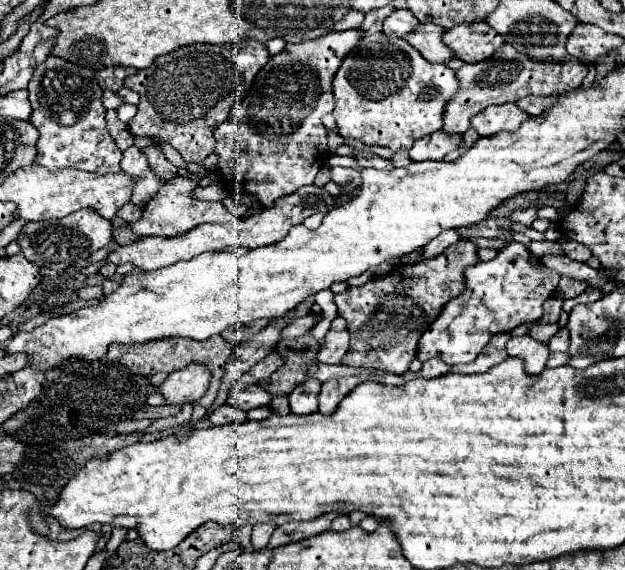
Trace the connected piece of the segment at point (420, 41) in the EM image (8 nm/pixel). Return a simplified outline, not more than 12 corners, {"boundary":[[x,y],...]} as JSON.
{"boundary":[[420,25],[410,37],[422,57],[448,63],[456,53],[444,43],[446,29]]}

